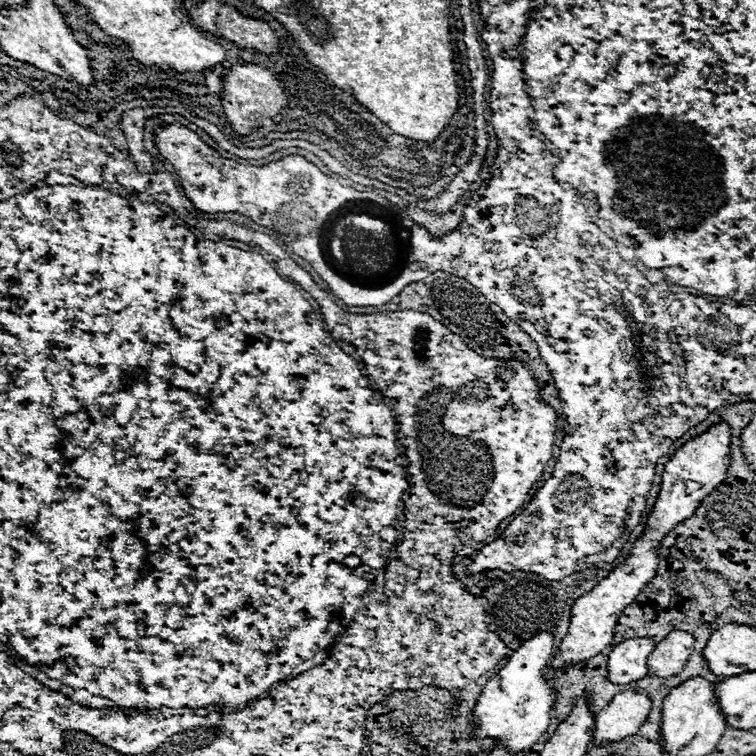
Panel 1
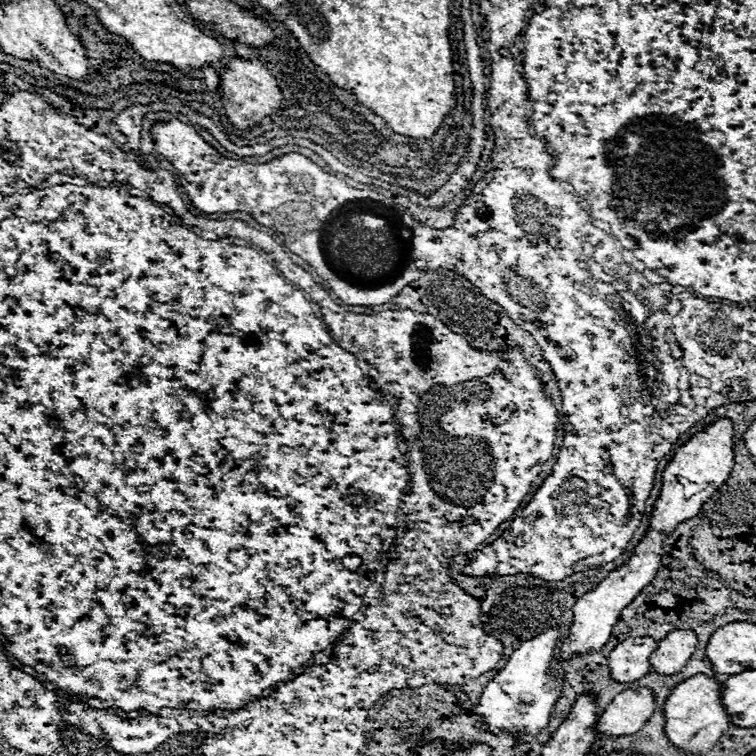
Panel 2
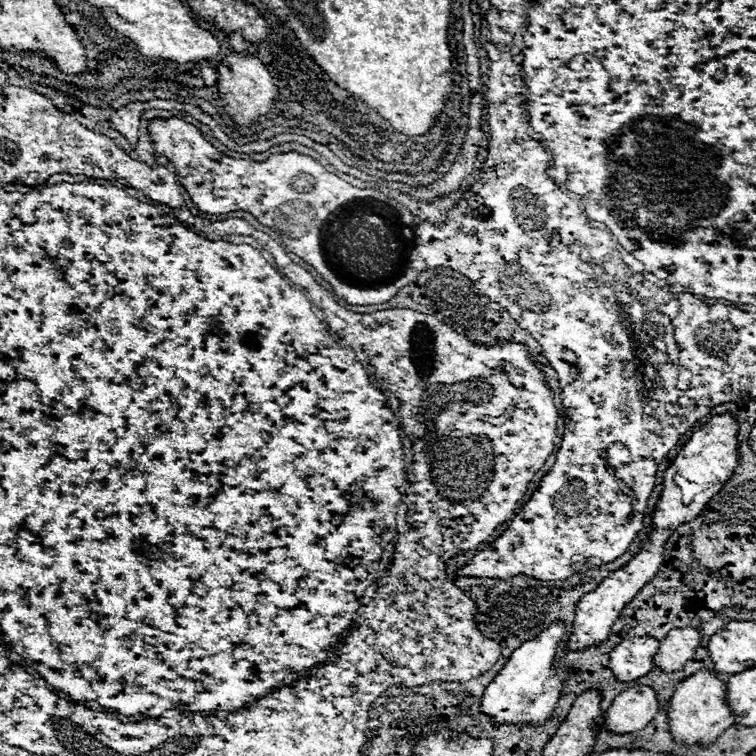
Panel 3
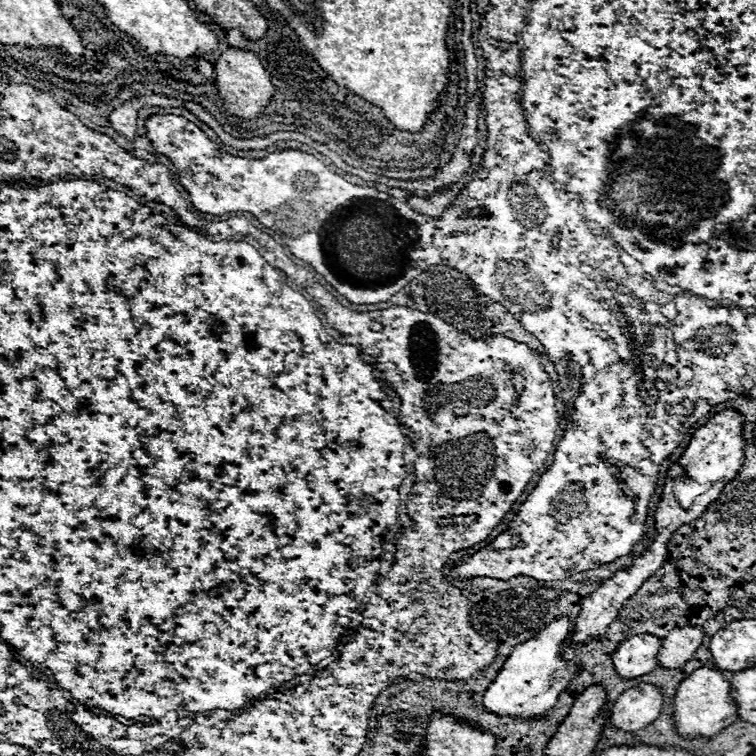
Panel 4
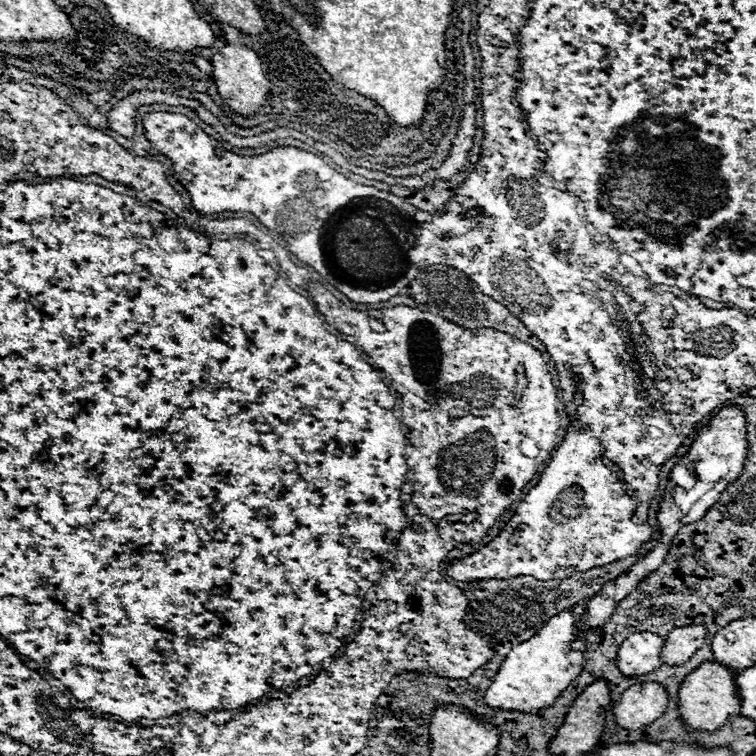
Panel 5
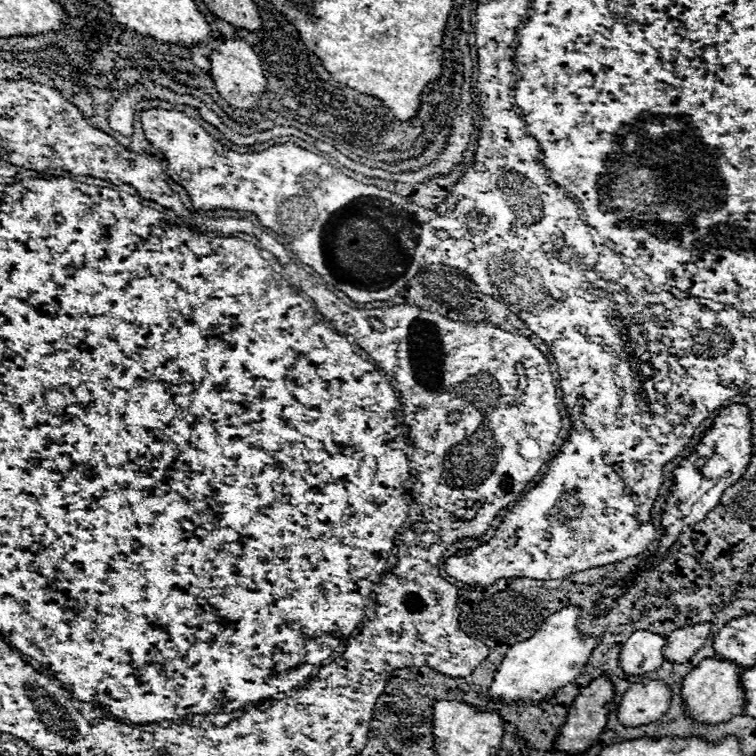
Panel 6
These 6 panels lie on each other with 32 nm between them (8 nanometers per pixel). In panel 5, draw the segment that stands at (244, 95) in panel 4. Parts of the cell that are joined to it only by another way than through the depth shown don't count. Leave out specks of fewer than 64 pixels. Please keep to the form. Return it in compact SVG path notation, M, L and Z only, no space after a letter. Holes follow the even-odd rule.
M226 42L212 56L212 78L218 88L218 94L226 100L226 104L240 114L254 114L260 110L264 96L270 92L270 82L262 70L262 62L256 52L244 44Z

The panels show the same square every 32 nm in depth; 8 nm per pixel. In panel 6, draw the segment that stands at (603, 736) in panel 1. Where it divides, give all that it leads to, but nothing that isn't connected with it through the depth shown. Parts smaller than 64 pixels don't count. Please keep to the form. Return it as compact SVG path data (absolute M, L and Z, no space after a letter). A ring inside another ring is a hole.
M644 680L632 684L616 710L624 726L642 726L664 716L672 702L672 688L662 680Z

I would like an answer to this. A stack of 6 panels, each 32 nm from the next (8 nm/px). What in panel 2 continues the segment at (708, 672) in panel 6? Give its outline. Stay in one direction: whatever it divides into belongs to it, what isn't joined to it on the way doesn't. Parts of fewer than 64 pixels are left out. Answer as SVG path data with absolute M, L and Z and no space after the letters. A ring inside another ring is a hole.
M696 674L672 690L664 704L666 714L666 734L670 742L682 748L688 754L708 752L722 736L726 728L730 728L730 714L722 704L722 682L716 678L708 678L706 674Z

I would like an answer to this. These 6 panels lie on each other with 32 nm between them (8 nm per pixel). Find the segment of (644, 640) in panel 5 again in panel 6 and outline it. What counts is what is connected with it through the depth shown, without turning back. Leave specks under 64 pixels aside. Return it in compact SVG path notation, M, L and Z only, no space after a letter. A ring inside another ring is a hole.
M636 630L620 652L622 668L628 674L644 674L662 666L664 656L662 648L666 646L666 638L648 630Z

